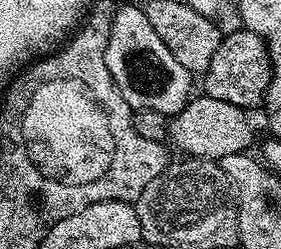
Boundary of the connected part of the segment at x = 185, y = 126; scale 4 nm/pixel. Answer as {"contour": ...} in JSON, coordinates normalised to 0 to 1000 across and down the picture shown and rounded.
{"contour":[[[726,373],[680,394],[665,430],[623,458],[612,558],[662,610],[651,618],[680,635],[779,647],[804,622],[865,614],[897,590],[897,518],[879,470],[872,442]]]}

